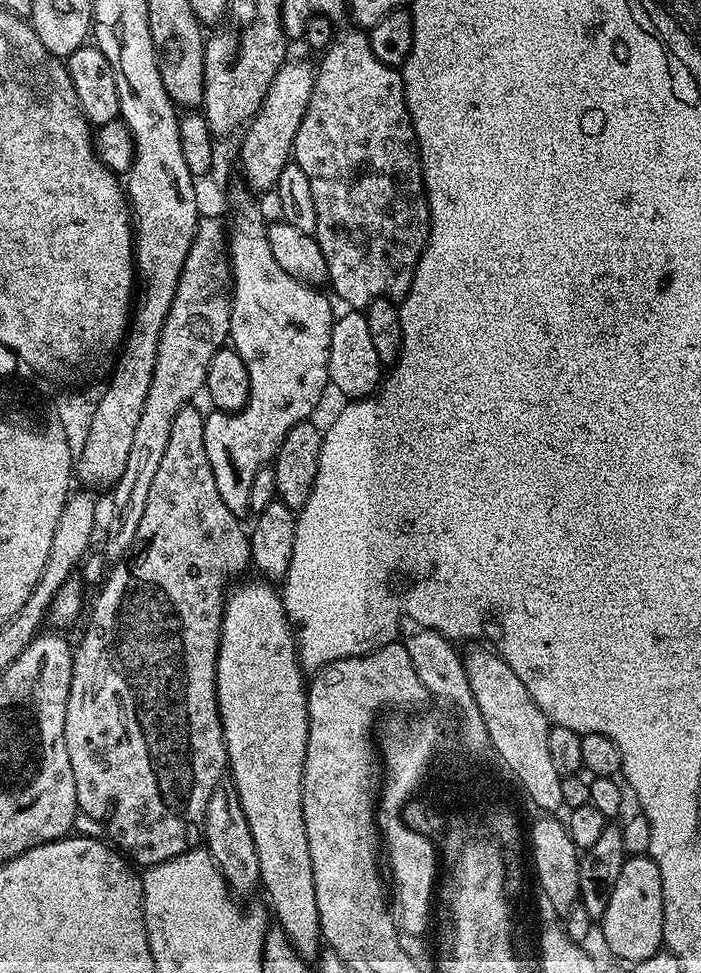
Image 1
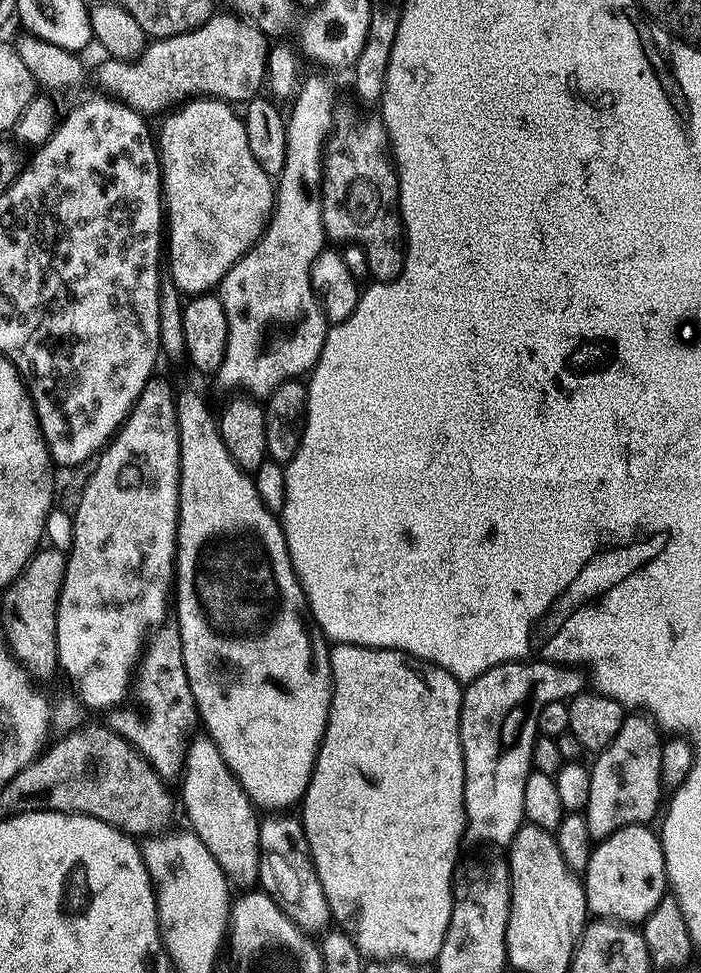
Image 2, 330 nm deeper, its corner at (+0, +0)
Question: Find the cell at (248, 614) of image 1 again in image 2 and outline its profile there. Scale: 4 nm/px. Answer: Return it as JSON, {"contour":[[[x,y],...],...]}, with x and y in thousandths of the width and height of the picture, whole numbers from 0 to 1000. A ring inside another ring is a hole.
{"contour":[[[268,399],[264,403],[252,402],[251,433],[254,434],[254,458],[257,459],[257,535],[251,538],[251,579],[248,581],[248,629],[250,644],[257,647],[260,676],[271,701],[271,709],[280,718],[284,743],[291,743],[295,760],[305,763],[311,775],[334,795],[355,822],[369,831],[411,832],[415,826],[427,827],[434,821],[434,813],[445,799],[445,787],[451,782],[451,772],[456,770],[456,761],[462,756],[462,747],[468,741],[468,731],[474,720],[474,686],[471,684],[469,659],[449,640],[441,639],[439,617],[422,593],[419,582],[408,561],[404,542],[395,531],[371,515],[365,494],[355,486],[347,485],[328,471],[322,458],[314,449],[314,438],[305,423],[278,403]]]}

